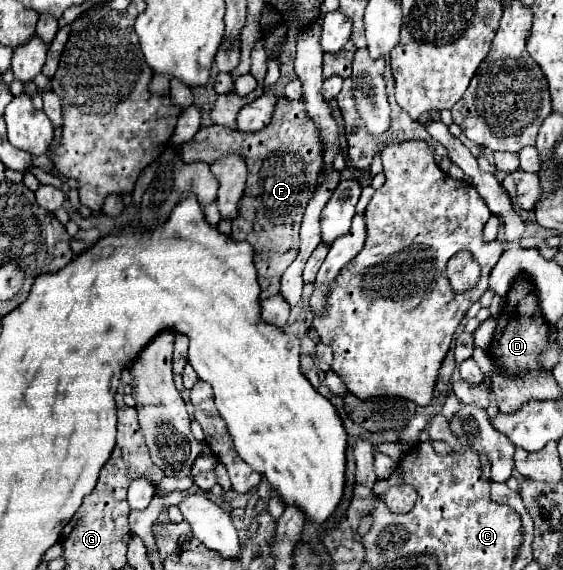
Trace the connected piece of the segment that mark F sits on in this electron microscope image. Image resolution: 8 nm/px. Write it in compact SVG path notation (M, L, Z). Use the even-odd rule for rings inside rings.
M279 97L277 105L275 105L275 113L269 121L267 127L263 127L257 133L241 133L241 131L231 131L227 127L219 127L219 125L211 125L211 127L203 127L197 131L197 135L179 147L179 157L185 163L193 163L193 161L205 161L209 165L215 163L215 157L223 157L223 155L239 155L245 159L247 169L249 169L249 177L247 177L247 189L245 189L245 197L239 203L239 217L233 221L233 241L247 241L253 245L255 249L255 269L259 275L259 285L261 285L261 295L259 299L269 299L273 295L279 293L279 279L281 273L287 269L287 265L291 263L291 259L295 259L297 249L299 249L299 223L303 219L303 211L311 199L311 195L315 193L315 185L317 185L317 173L321 169L321 147L319 147L319 131L317 127L311 123L307 111L305 111L305 103L303 101L289 101L287 97Z

